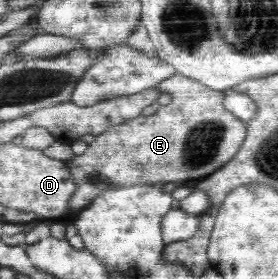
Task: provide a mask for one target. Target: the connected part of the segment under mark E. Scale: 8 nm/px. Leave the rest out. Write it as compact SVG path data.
M177 72L159 82L157 88L171 92L172 102L167 106L161 105L152 116L139 115L105 128L87 144L87 150L83 154L76 155L69 161L75 192L67 200L66 214L71 210L85 209L106 190L151 185L169 188L189 179L200 180L235 156L245 138L245 123L221 107L222 91L213 90L206 84Z

